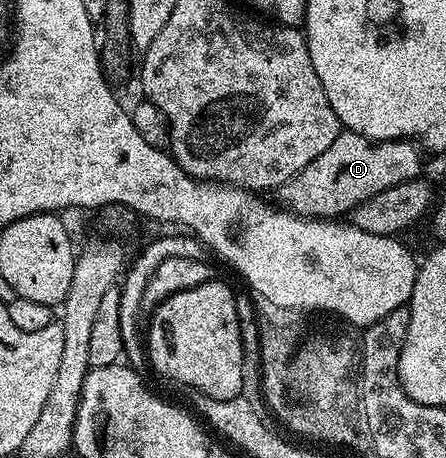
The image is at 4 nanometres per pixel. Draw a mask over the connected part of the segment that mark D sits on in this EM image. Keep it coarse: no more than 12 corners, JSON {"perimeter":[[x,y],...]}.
{"perimeter":[[340,129],[278,186],[278,205],[335,220],[424,173],[411,140]]}

